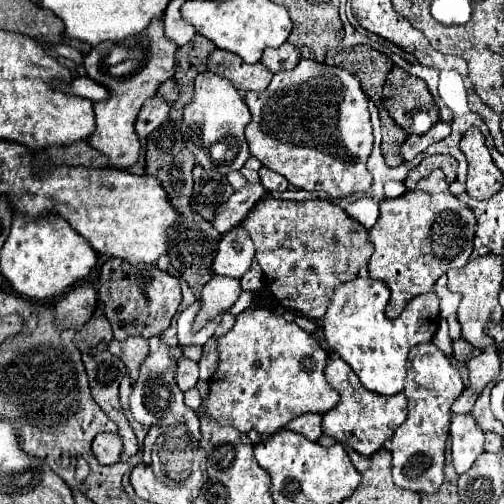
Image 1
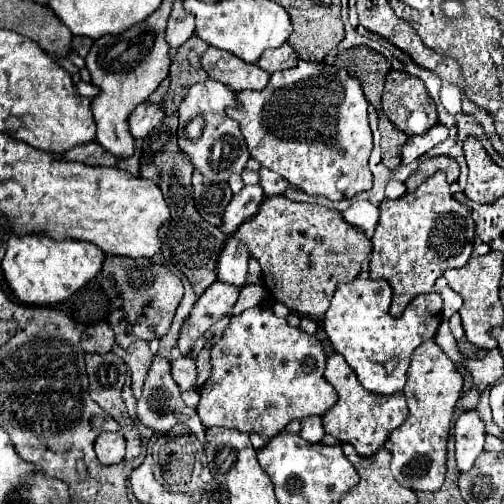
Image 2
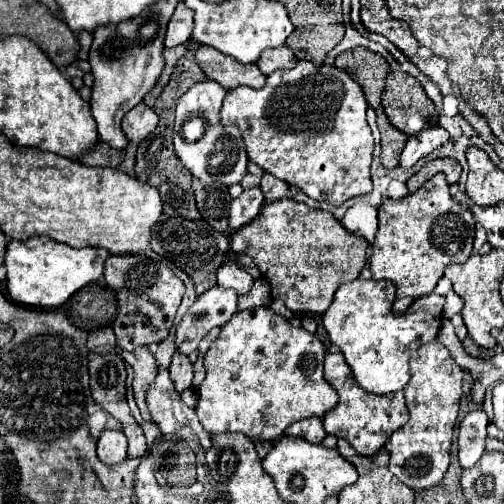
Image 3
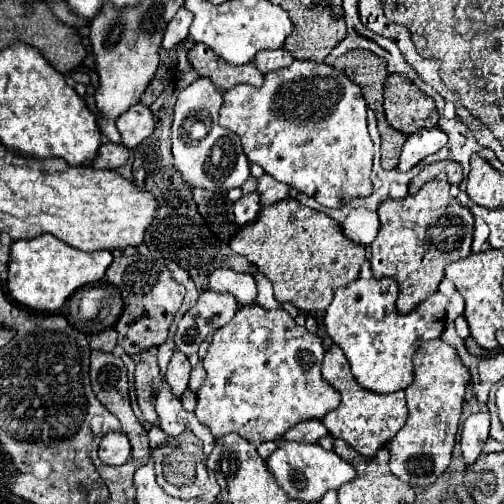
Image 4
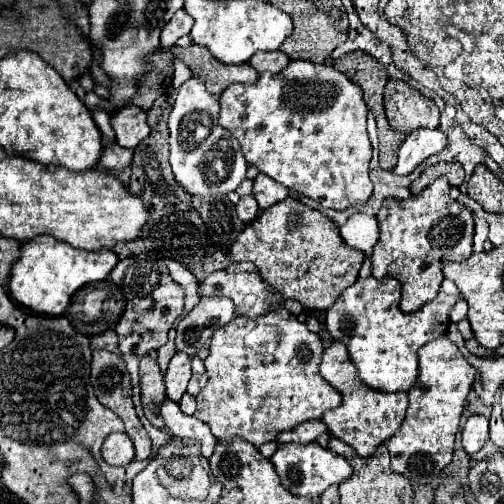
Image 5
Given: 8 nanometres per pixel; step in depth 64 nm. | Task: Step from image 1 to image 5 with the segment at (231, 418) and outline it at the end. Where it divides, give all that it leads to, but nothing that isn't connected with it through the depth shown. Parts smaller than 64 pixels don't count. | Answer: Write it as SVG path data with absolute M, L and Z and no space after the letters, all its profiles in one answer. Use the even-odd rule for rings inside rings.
M286 308L270 312L268 316L258 316L256 320L234 318L230 324L214 332L210 340L210 354L204 360L208 384L196 396L198 408L194 416L206 422L218 440L242 438L256 448L276 440L282 430L288 430L312 418L322 418L326 410L338 408L342 402L338 400L340 392L332 388L318 372L322 352L324 348L318 334L310 332L306 324L302 324Z

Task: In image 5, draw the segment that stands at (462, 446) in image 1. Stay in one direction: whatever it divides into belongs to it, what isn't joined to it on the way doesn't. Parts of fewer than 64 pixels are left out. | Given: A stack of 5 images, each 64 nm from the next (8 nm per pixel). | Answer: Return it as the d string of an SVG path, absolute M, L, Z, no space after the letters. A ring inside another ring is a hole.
M470 416L462 430L462 446L464 450L474 456L484 442L488 440L488 420L484 416Z

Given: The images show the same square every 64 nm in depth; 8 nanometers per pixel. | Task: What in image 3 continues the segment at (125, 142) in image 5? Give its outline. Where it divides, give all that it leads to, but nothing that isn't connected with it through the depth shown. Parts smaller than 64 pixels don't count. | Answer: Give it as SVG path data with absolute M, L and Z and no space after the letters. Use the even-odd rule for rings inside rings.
M140 102L122 118L122 132L130 144L138 144L156 128L156 124L158 124L156 112L144 102Z

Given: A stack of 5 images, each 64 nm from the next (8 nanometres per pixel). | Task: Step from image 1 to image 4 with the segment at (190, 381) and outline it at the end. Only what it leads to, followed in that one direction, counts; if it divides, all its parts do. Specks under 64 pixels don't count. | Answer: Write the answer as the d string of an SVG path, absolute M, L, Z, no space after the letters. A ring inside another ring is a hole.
M174 352L174 356L172 356L170 364L168 364L168 370L166 370L164 378L166 378L170 390L172 390L172 394L176 398L180 398L184 394L184 390L188 388L190 370L192 370L192 366L190 366L188 358L182 352Z

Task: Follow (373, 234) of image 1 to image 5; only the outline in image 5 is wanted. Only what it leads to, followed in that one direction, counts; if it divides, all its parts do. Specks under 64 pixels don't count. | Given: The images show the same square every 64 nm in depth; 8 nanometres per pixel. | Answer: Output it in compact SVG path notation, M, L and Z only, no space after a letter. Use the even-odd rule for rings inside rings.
M442 176L412 200L384 200L376 214L380 240L370 256L374 278L396 278L402 282L402 312L416 312L440 292L442 266L472 256L474 218L472 212L450 198L450 184Z

